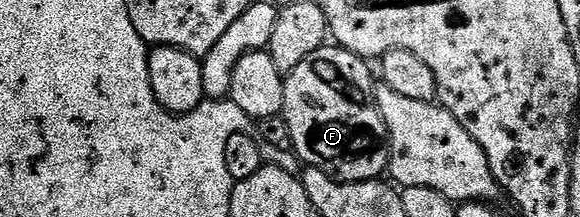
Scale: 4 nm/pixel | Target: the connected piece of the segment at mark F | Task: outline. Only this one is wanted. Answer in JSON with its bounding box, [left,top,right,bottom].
[282,43,388,181]

